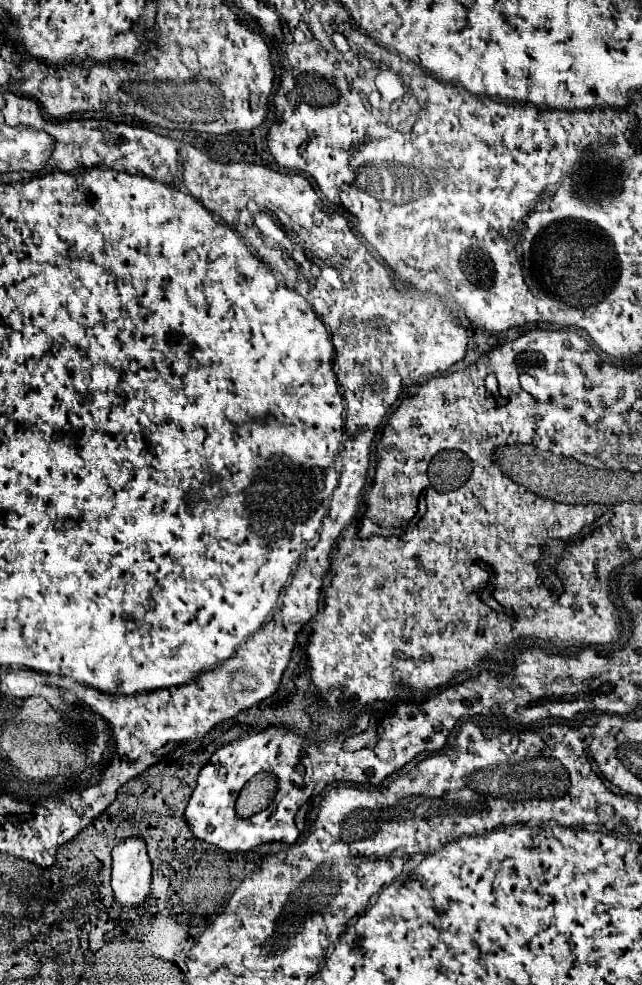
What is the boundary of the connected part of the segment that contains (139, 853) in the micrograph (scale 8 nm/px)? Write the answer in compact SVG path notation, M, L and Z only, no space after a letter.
M126 838L112 850L112 890L122 908L142 908L152 888L152 866L140 838Z

